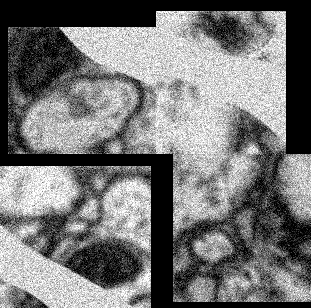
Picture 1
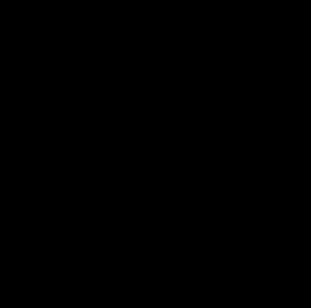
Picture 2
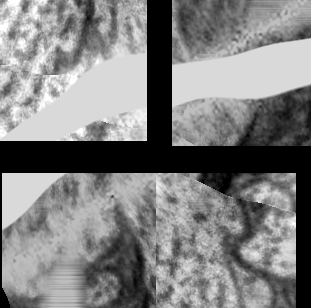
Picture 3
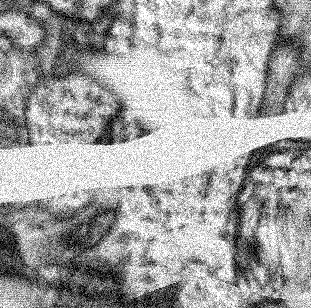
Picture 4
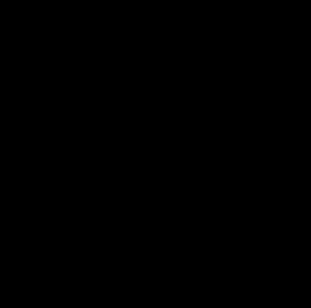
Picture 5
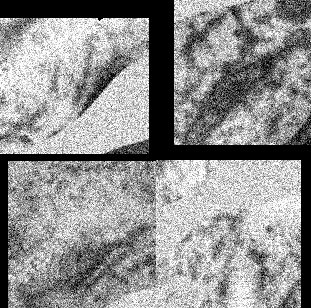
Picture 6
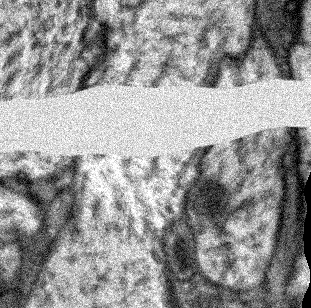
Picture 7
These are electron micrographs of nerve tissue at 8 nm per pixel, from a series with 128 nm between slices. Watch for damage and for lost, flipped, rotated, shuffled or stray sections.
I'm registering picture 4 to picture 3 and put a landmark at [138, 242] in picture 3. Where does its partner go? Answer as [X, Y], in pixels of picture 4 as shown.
[249, 158]

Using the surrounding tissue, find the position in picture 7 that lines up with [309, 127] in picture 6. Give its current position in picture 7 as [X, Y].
[277, 219]

